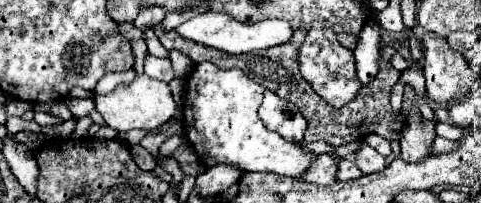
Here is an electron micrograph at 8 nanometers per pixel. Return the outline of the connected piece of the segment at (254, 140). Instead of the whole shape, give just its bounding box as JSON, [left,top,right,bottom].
[183,62,317,180]

